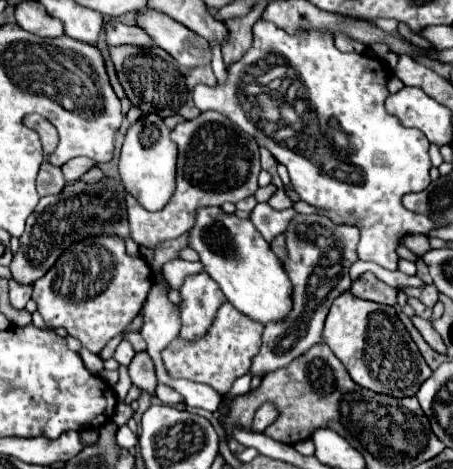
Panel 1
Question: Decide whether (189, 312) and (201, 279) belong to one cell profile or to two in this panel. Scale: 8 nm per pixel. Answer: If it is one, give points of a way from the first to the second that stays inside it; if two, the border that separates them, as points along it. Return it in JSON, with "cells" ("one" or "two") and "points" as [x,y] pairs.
{"cells":"one","points":[[193,294]]}

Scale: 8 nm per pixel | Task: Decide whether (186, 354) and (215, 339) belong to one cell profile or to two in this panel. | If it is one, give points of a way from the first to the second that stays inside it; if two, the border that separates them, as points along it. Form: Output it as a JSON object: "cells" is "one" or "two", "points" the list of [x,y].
{"cells":"one","points":[[201,347]]}

